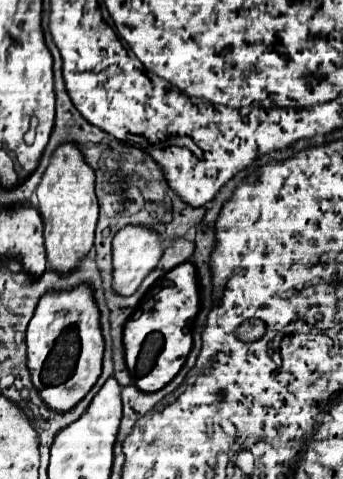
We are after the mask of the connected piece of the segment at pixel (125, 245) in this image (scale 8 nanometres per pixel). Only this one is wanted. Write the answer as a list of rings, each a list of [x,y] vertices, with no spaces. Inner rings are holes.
[[[125,225],[113,237],[113,289],[119,295],[133,295],[143,279],[157,267],[163,255],[161,235],[145,225]]]

